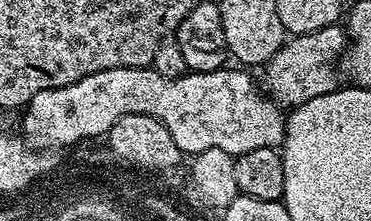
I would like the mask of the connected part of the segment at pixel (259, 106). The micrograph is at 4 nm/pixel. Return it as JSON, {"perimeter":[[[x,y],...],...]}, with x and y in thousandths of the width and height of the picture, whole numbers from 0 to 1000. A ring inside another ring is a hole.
{"perimeter":[[[410,299],[278,312],[178,394],[94,421],[62,502],[75,525],[67,575],[75,575],[75,602],[97,647],[178,647],[189,629],[291,615],[299,566],[321,548],[321,529],[394,520],[439,561],[450,602],[461,602],[461,638],[472,638],[472,656],[482,656],[491,692],[509,710],[558,674],[601,674],[601,692],[636,710],[677,692],[677,674],[755,670],[768,643],[771,507],[706,407],[695,362],[690,376],[671,344],[679,335],[668,317],[617,317],[509,321],[493,348],[464,357],[439,348],[439,330],[412,317]]]}

